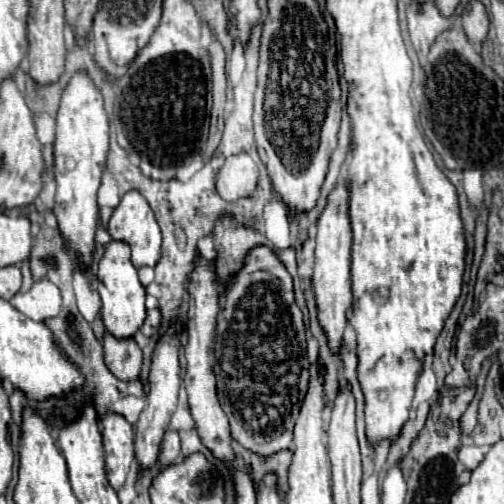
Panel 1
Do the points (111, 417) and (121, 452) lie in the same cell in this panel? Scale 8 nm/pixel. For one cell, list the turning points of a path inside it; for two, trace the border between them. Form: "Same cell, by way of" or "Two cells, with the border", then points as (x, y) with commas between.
Same cell, by way of (118, 424), (117, 447)

